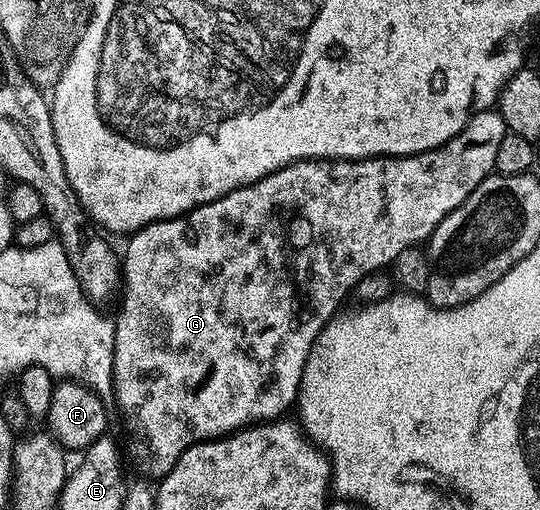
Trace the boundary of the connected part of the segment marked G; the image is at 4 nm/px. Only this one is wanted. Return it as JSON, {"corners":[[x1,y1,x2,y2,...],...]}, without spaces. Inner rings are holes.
{"corners":[[498,109,481,110,472,113,471,119,465,124,465,128,461,128,461,132,457,132,457,136,453,136,445,144,441,144,432,150,426,150,420,154,407,154,403,158,357,158,354,160,308,160,306,162,292,162,289,166,282,166,280,170,274,170,272,174,265,175,261,180,257,180,248,186,237,188,233,192,229,192,224,198,218,198,215,202,210,202,204,206,196,206,193,210,188,210,186,214,181,214,177,218,166,218,160,222,151,222,148,226,142,226,140,230,136,230,134,234,126,239,127,251,121,254,121,294,123,290,123,303,119,306,119,315,114,315,115,324,115,355,113,356,113,376,115,377,115,400,118,409,123,409,133,421,139,422,139,426,143,429,143,434,147,437,147,446,151,449,151,454,155,458,151,458,147,462,149,469,155,473,155,476,167,474,173,468,173,464,184,452,194,446,197,442,210,442,213,438,224,437,234,431,242,430,252,424,262,424,278,419,287,409,296,405,299,397,299,385,301,384,301,376,303,375,303,365,307,362,307,357,311,351,311,345,317,340,317,336,322,332,328,322,336,317,339,305,343,301,348,300,352,290,363,277,368,277,376,272,383,272,397,260,397,256,401,252,411,247,418,247,420,244,426,243,431,237,431,233,438,228,441,220,445,220,445,216,449,216,449,212,453,212,459,207,466,198,473,192,473,188,477,188,477,184,481,184,481,180,485,180,495,170,495,161,497,160,497,147,500,146,503,137,508,134,505,120,500,116],[151,322,159,329,159,334,151,334]]}

